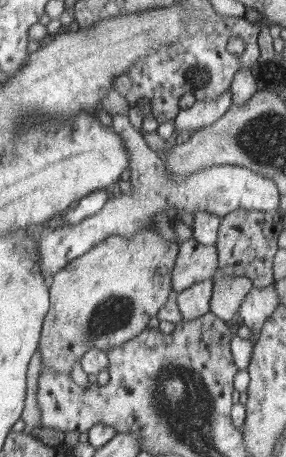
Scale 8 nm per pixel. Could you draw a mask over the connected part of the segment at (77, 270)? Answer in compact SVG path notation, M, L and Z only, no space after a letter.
M154 230L138 231L134 237L112 235L53 274L48 283L51 307L44 318L43 333L37 350L41 369L50 367L56 374L71 375L72 367L80 366L81 360L92 347L109 351L142 334L150 318L156 316L173 296L172 268L176 265L176 254L179 251L178 239L168 241Z

